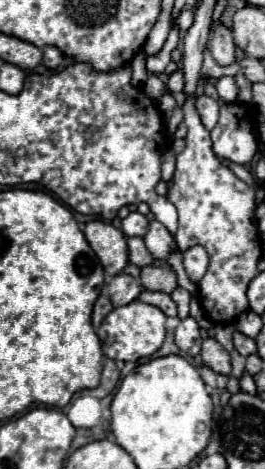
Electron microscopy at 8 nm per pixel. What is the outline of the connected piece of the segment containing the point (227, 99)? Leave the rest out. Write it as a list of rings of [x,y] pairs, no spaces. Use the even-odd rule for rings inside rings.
[[[222,76],[216,82],[216,90],[218,90],[218,102],[220,104],[230,104],[230,102],[238,100],[238,86],[236,86],[232,76]]]

